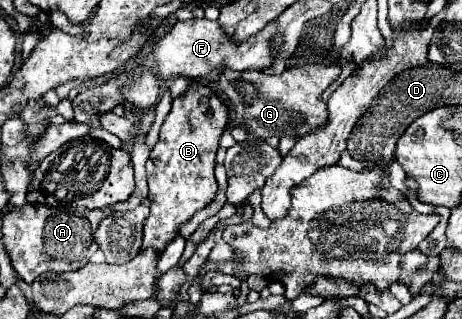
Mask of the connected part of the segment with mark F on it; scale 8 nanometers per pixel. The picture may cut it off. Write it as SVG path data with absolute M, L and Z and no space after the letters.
M186 20L186 22L176 22L172 30L154 42L152 46L152 56L156 60L158 68L158 78L160 80L172 80L176 76L184 76L188 80L202 78L208 70L216 66L226 66L232 70L262 70L272 64L272 52L270 52L270 38L276 34L276 26L268 24L260 34L254 34L248 38L244 44L234 44L228 34L220 28L218 22L212 20Z

